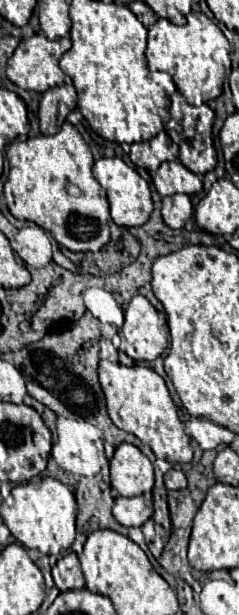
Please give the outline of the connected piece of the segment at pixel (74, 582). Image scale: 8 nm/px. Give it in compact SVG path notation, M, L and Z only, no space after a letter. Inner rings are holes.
M68 552L64 558L60 558L54 564L52 578L60 592L74 590L74 588L84 588L84 584L86 584L82 568L80 568L80 560L74 552Z

